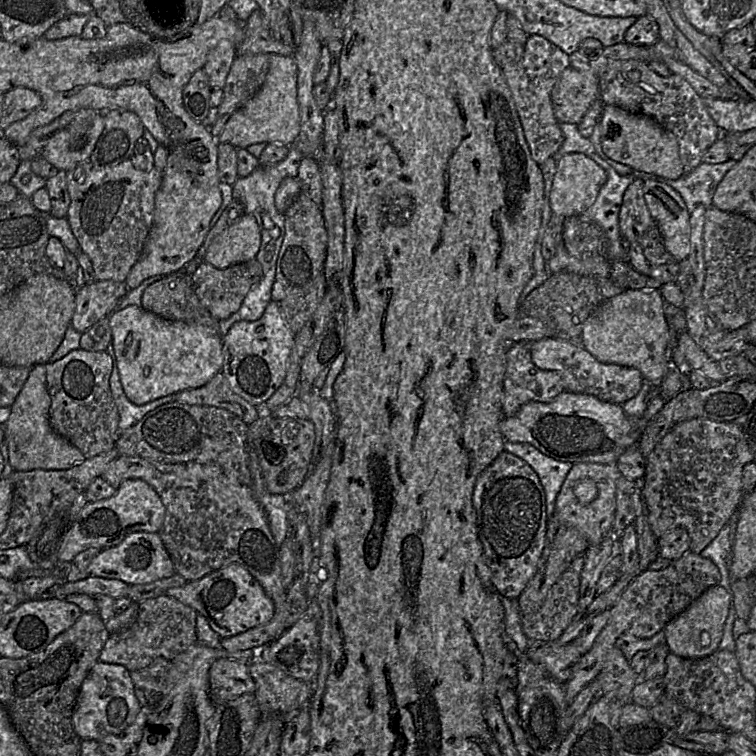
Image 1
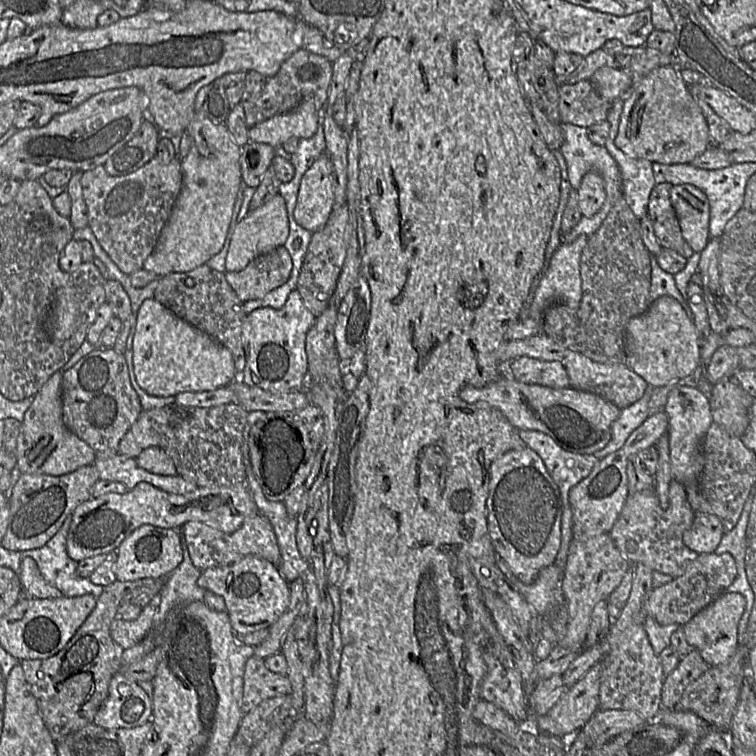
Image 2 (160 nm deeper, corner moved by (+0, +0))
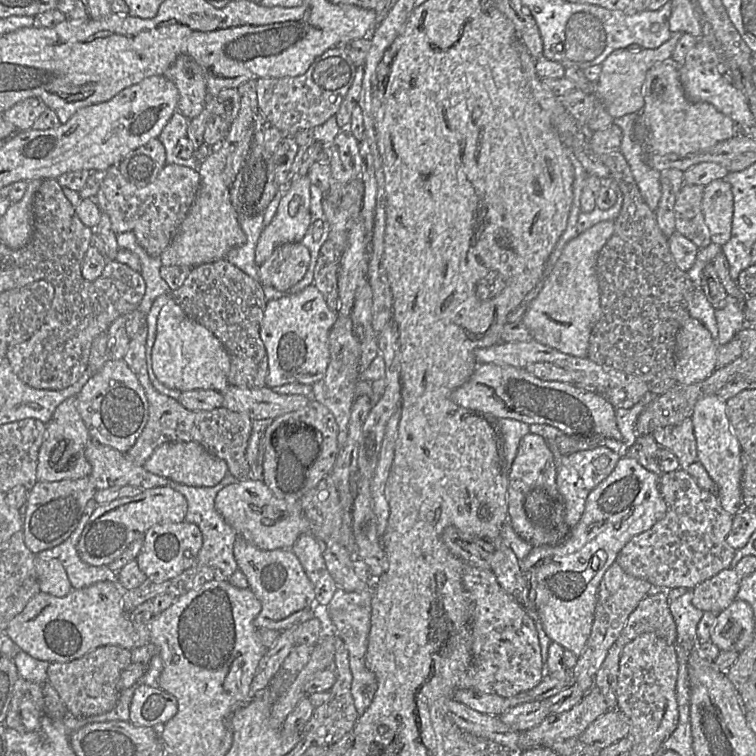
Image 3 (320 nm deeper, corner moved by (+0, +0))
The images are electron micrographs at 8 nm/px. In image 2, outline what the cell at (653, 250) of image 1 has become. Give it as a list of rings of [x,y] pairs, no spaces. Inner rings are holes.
[[[657,183],[651,191],[647,215],[663,249],[672,249],[689,259],[695,253],[682,236],[679,221],[670,199],[673,185]]]

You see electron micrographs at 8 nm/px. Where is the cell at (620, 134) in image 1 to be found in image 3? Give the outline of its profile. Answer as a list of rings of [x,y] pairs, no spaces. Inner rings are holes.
[[[659,62],[652,66],[642,88],[644,106],[641,115],[648,118],[650,136],[643,147],[647,154],[688,155],[729,139],[737,133],[737,124],[707,102],[690,100],[682,87],[678,68]]]

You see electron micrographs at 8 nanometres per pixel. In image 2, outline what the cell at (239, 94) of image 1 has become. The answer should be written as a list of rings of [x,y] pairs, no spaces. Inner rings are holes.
[[[299,49],[286,59],[274,76],[247,71],[244,80],[245,89],[240,102],[244,110],[246,124],[252,127],[276,115],[291,112],[306,97],[314,99],[319,117],[319,110],[325,108],[328,101],[332,73],[333,62],[305,49]]]

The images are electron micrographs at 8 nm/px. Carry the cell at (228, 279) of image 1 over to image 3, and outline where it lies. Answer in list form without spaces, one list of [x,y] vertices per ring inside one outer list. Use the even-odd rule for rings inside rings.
[[[301,242],[282,244],[259,265],[257,279],[263,286],[285,291],[304,277],[310,260],[310,251]]]

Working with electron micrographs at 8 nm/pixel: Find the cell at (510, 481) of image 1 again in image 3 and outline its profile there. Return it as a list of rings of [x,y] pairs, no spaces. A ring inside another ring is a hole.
[[[532,433],[525,435],[509,472],[507,523],[533,547],[558,544],[570,532],[564,519],[564,501],[557,488],[556,475],[556,459],[546,439]]]

